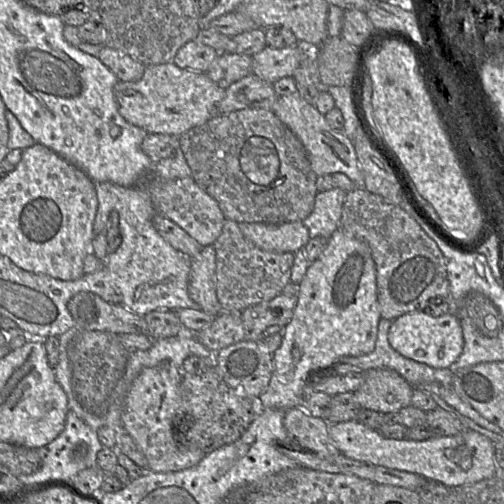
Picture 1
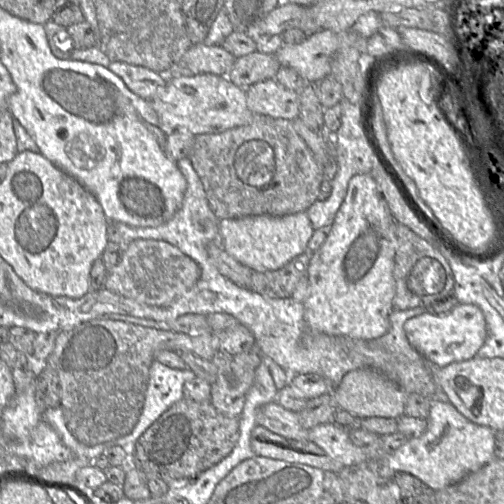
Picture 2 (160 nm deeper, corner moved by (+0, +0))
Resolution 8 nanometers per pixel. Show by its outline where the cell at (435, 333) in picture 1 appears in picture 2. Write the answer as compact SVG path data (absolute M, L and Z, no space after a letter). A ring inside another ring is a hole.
M458 304L447 314L423 313L408 319L403 328L413 349L425 361L432 362L440 368L474 358L487 337L484 315L472 304Z

